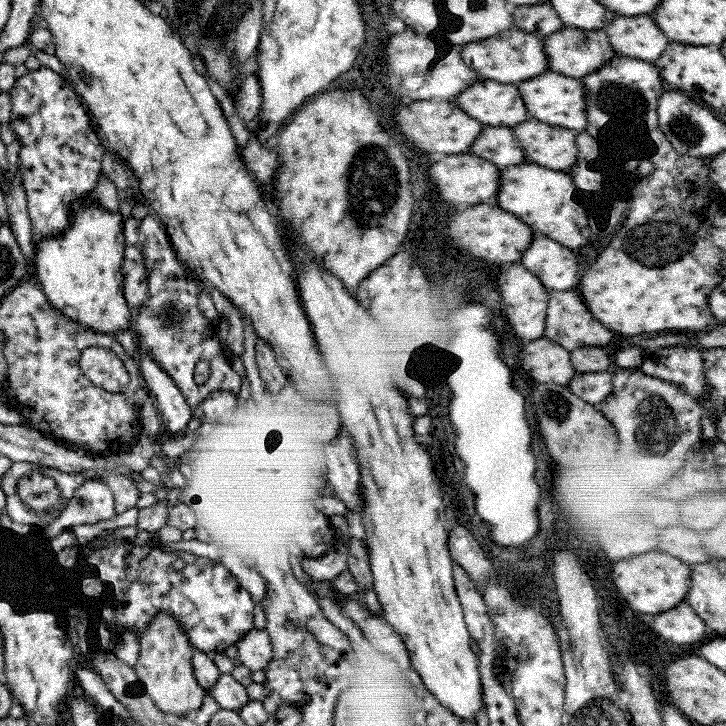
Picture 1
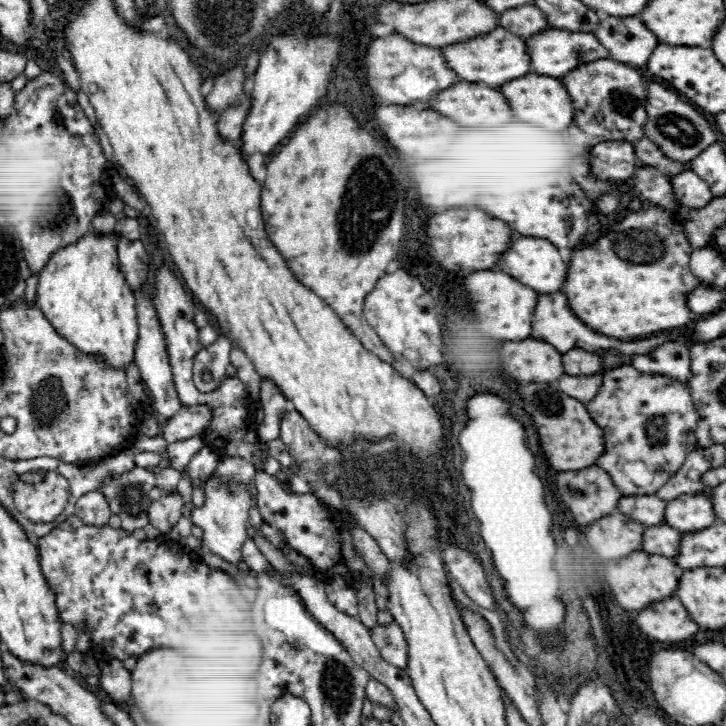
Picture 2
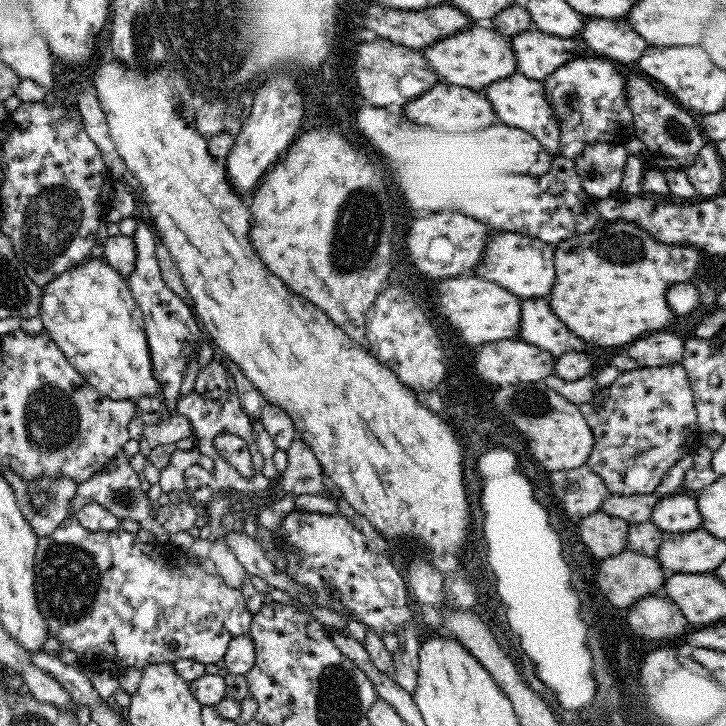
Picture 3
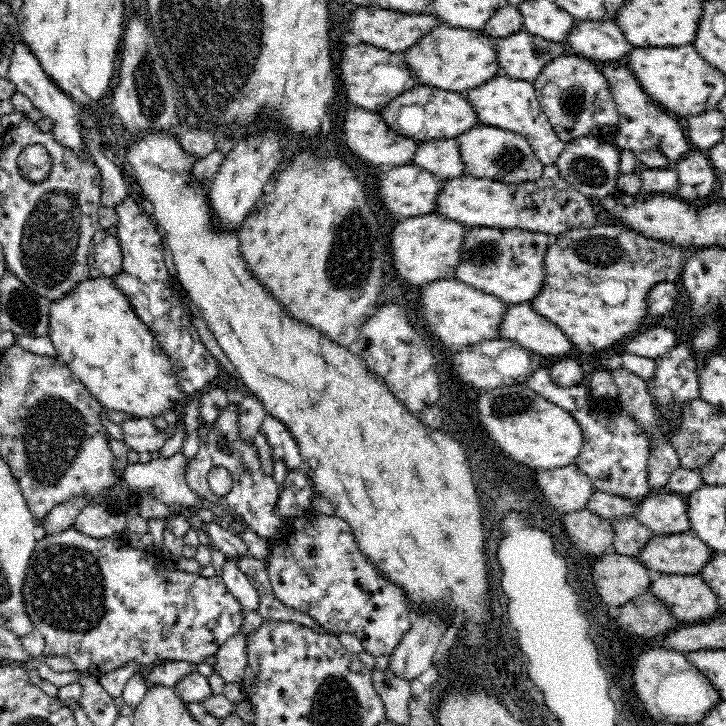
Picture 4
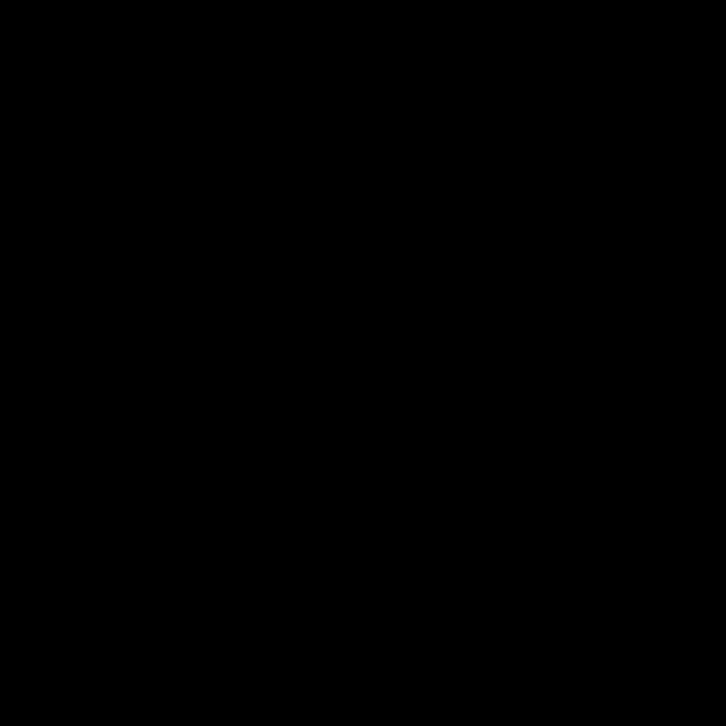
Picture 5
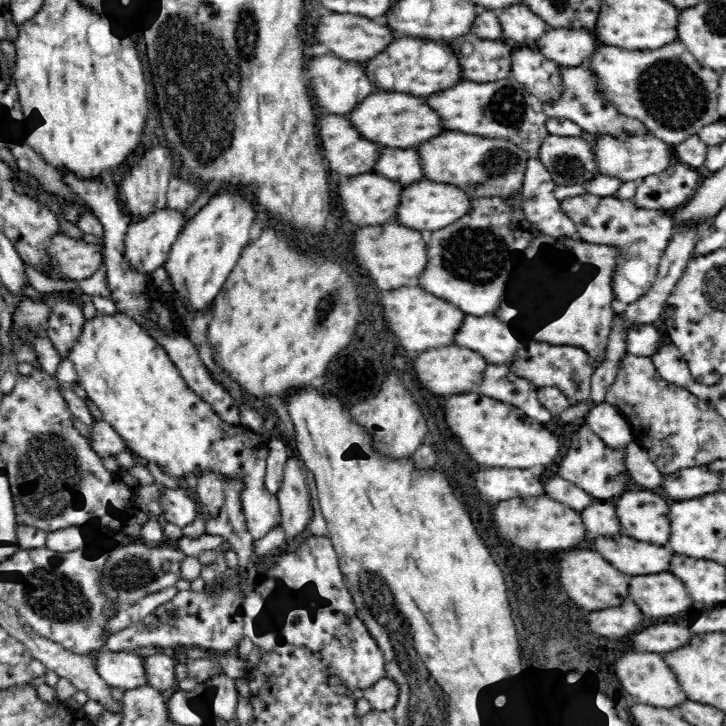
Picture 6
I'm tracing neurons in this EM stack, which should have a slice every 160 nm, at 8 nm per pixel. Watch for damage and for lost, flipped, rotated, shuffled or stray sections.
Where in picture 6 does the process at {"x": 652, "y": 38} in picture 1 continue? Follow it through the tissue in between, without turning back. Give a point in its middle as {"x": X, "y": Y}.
{"x": 567, "y": 48}

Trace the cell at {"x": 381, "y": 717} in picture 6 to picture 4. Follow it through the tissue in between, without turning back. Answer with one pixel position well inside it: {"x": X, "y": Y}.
{"x": 395, "y": 693}

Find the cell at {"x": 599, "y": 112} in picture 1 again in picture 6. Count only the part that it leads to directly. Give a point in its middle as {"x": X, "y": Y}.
{"x": 540, "y": 75}

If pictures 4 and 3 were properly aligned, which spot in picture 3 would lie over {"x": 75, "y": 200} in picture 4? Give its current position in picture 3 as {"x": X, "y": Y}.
{"x": 75, "y": 200}

